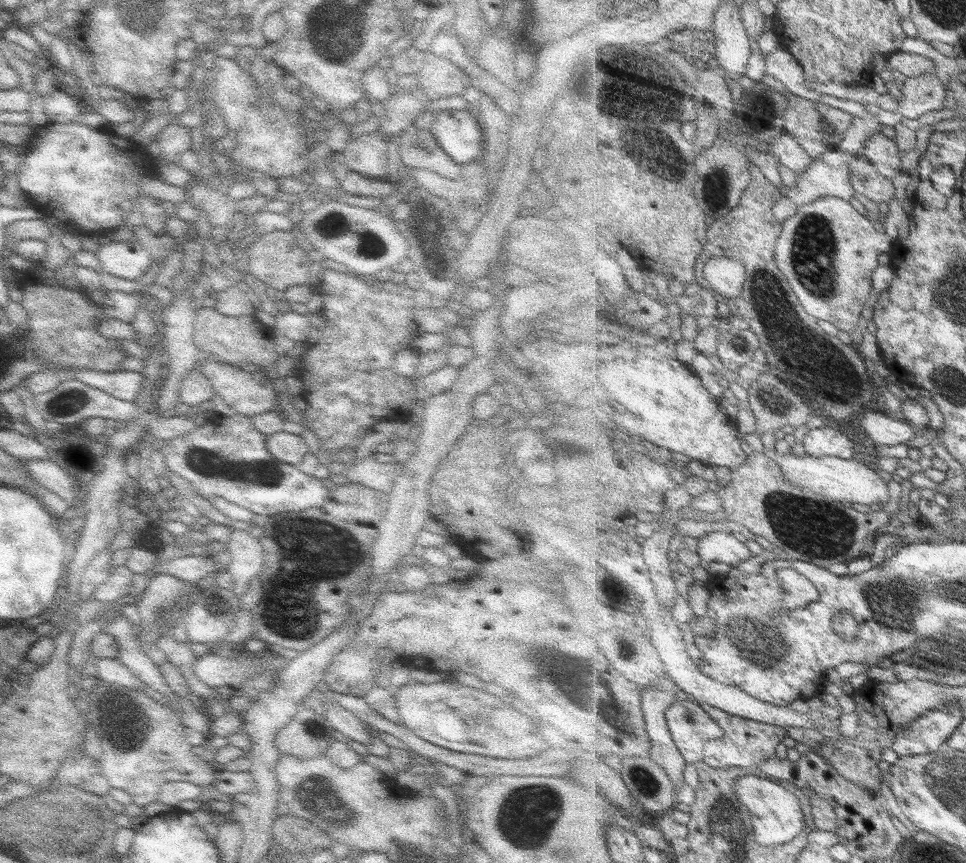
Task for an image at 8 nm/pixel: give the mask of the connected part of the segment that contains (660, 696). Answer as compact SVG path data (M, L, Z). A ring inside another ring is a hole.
M666 674L658 685L646 688L644 692L645 697L643 698L643 712L646 712L647 732L651 736L652 748L650 756L656 760L658 765L666 770L670 780L674 781L676 788L686 783L684 772L686 772L686 764L688 764L672 736L667 718L669 709L679 700L678 696L676 696L679 690L679 687L674 683L674 680L672 680L672 676Z

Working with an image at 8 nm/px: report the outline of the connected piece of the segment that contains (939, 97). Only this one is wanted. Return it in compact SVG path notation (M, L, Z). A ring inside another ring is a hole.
M937 73L908 77L904 82L903 96L898 99L896 112L905 118L919 120L920 116L942 110L946 102L946 86Z

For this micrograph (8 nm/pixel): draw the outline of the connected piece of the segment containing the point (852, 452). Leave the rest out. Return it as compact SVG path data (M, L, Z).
M832 422L825 427L813 428L806 434L803 446L805 452L812 456L839 456L846 460L856 458L856 444L849 436L842 433Z

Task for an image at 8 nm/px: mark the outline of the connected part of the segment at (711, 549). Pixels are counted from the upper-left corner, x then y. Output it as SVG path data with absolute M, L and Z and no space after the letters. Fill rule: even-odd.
M712 532L699 539L699 553L704 560L722 562L737 567L740 562L752 558L752 550L742 540L726 532Z

